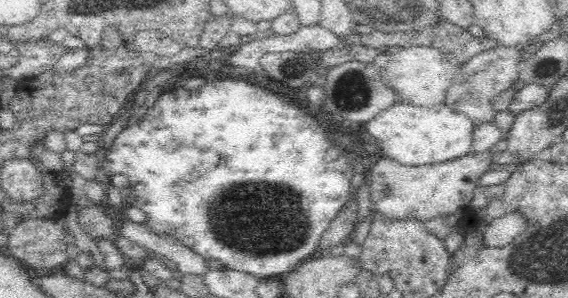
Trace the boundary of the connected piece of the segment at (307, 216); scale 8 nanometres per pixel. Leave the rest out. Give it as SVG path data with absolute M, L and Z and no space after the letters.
M226 78L208 80L202 86L187 91L179 84L171 84L158 97L150 110L143 110L142 120L124 126L108 150L101 150L101 169L109 178L115 174L123 174L130 181L131 191L127 206L136 206L143 210L147 216L147 223L158 234L169 234L178 243L190 248L192 252L205 259L218 260L226 265L226 268L240 270L255 276L257 279L266 279L274 274L282 274L298 268L299 264L310 259L318 253L322 235L338 214L338 211L346 204L350 194L350 184L354 176L352 164L347 160L338 160L340 150L328 141L328 136L312 116L302 112L300 108L294 108L290 102L286 102L282 96L272 94L256 84L250 84L246 80L238 78Z

